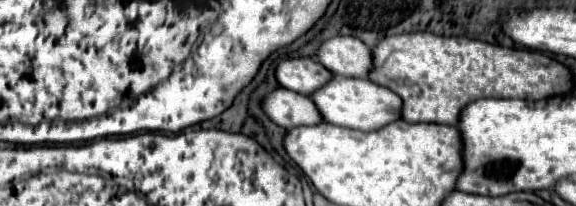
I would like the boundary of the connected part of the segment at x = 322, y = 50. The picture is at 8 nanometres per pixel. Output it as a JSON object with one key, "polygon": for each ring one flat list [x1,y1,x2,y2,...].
{"polygon":[[331,37,317,49,317,61,333,75,367,77,371,69,371,51,357,37]]}

